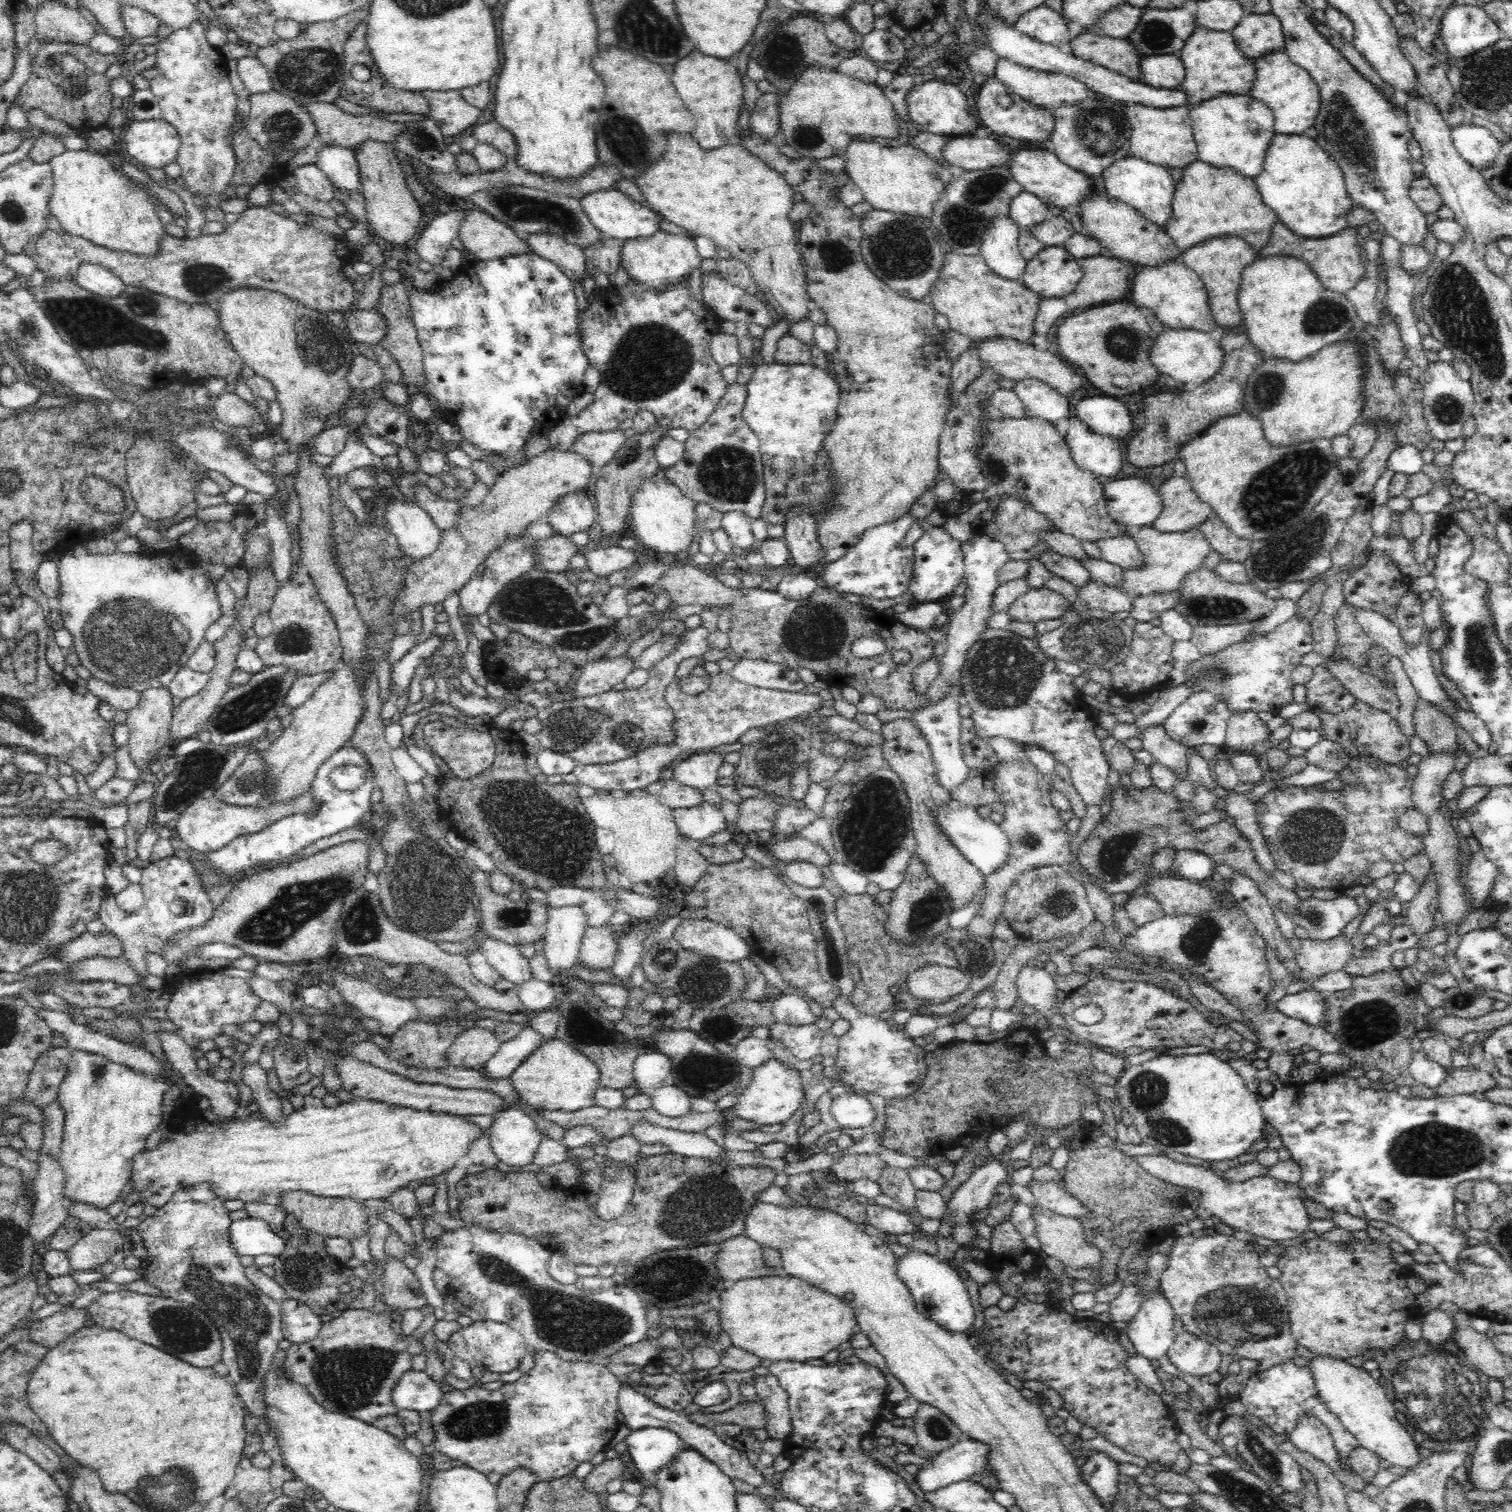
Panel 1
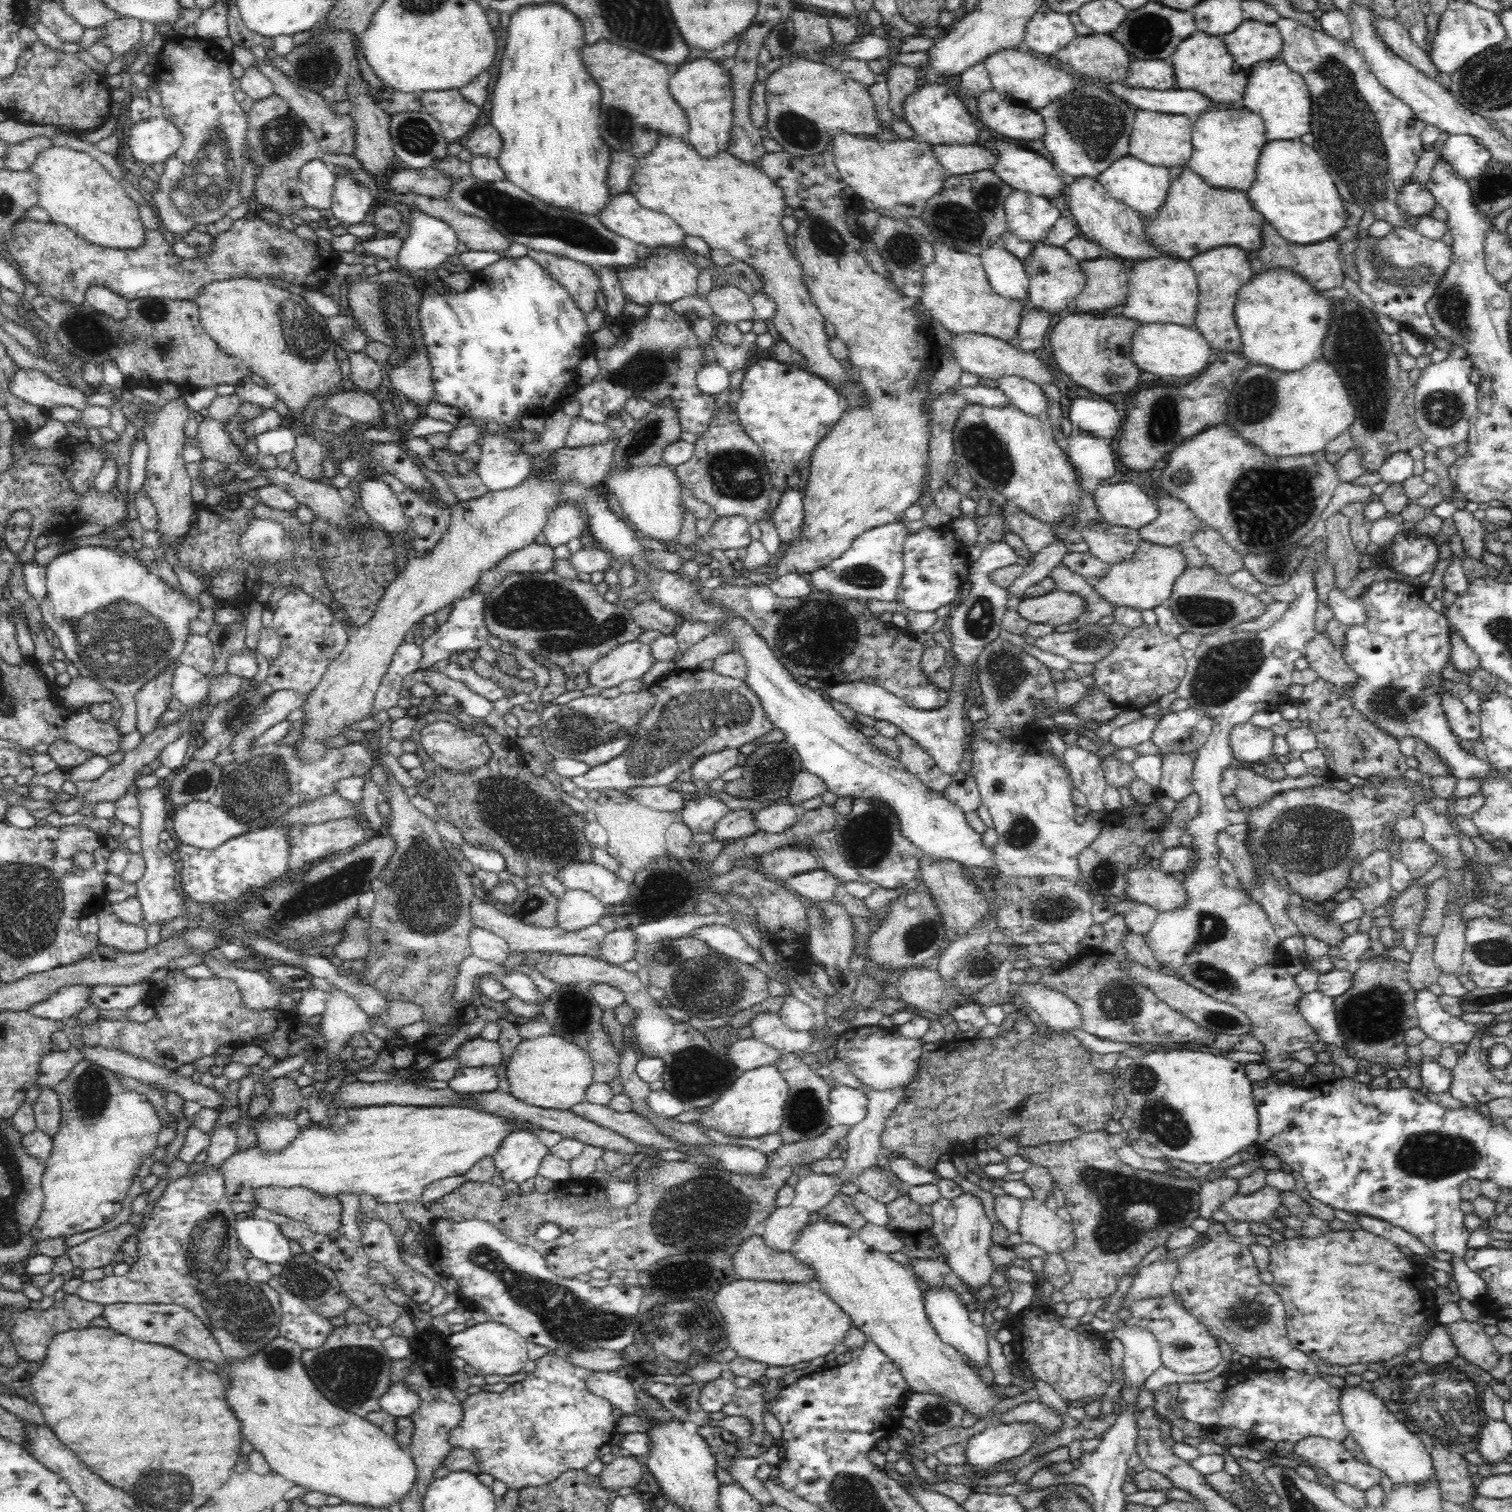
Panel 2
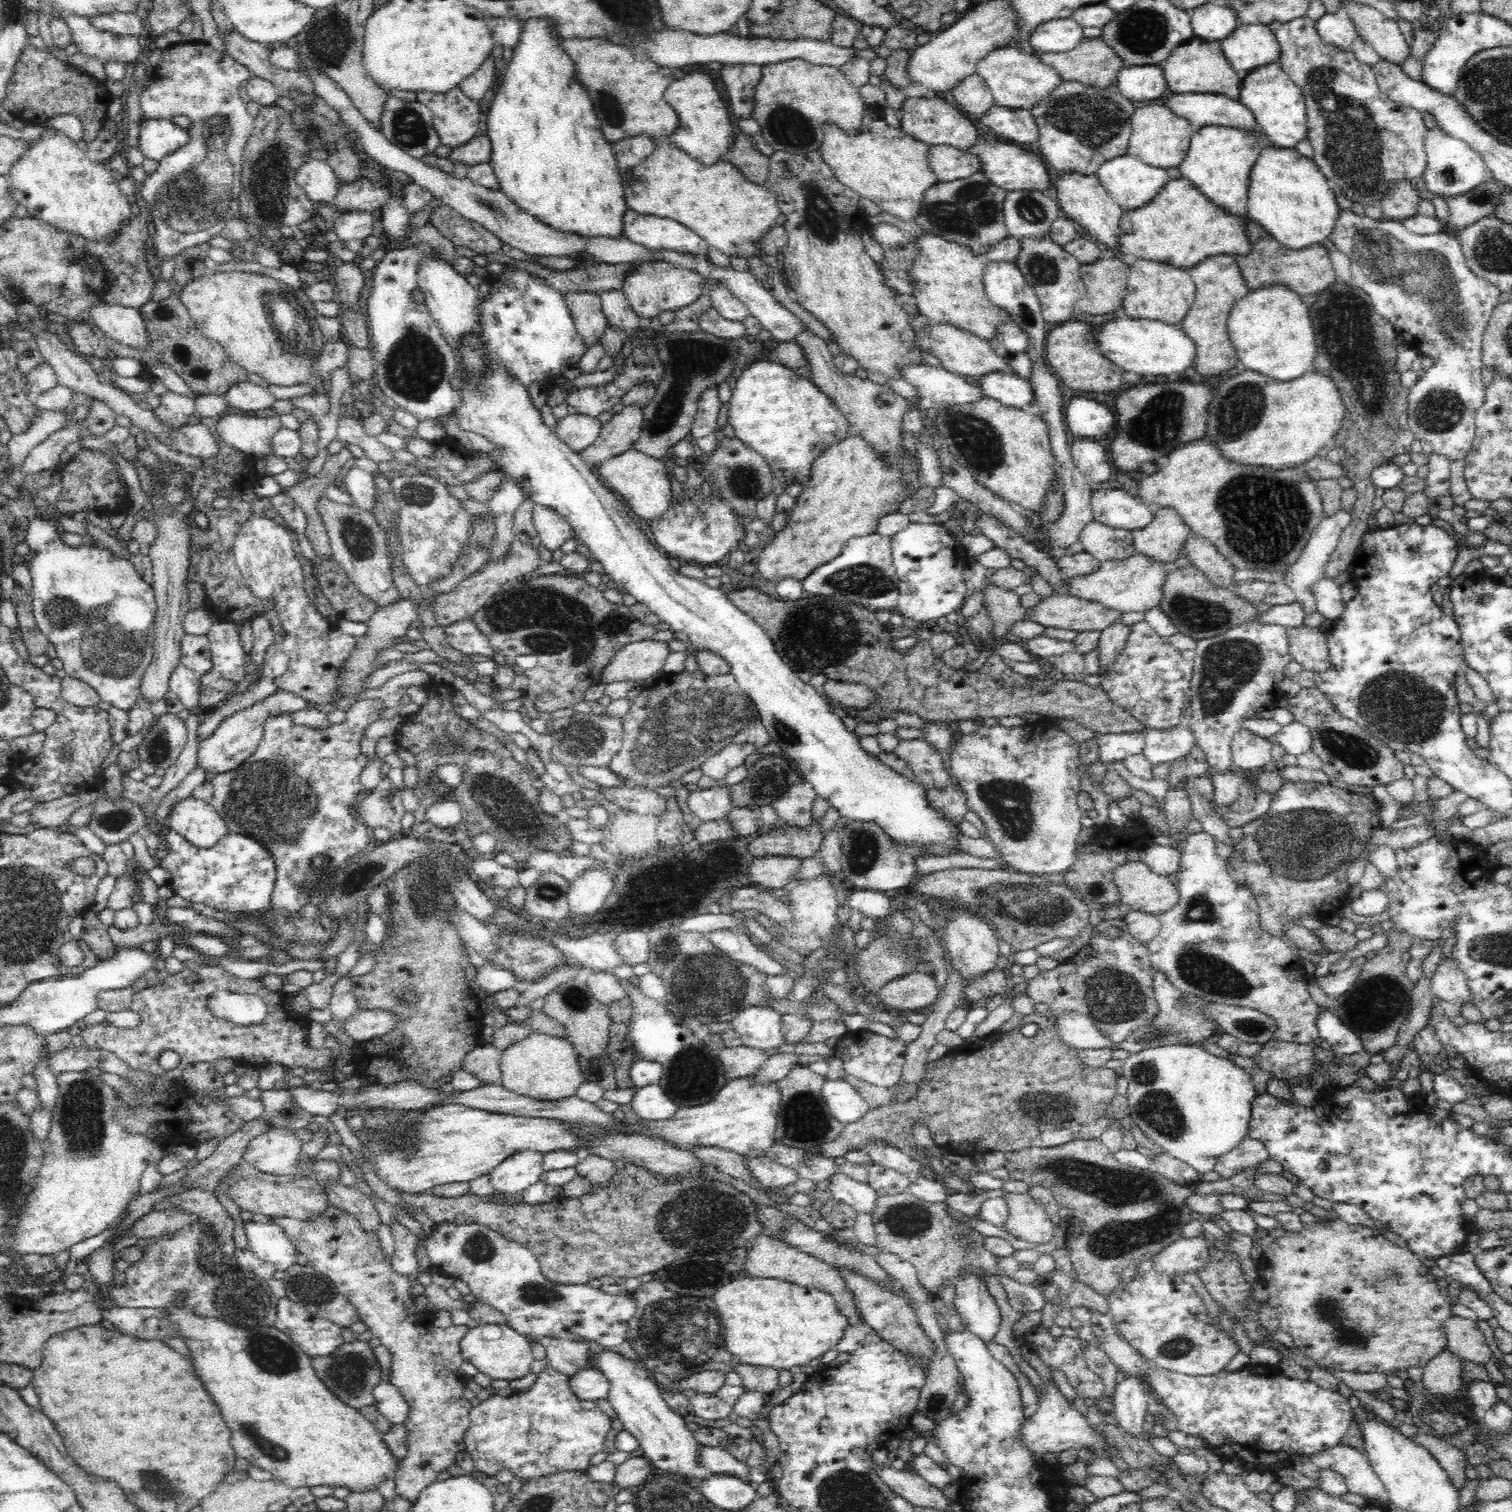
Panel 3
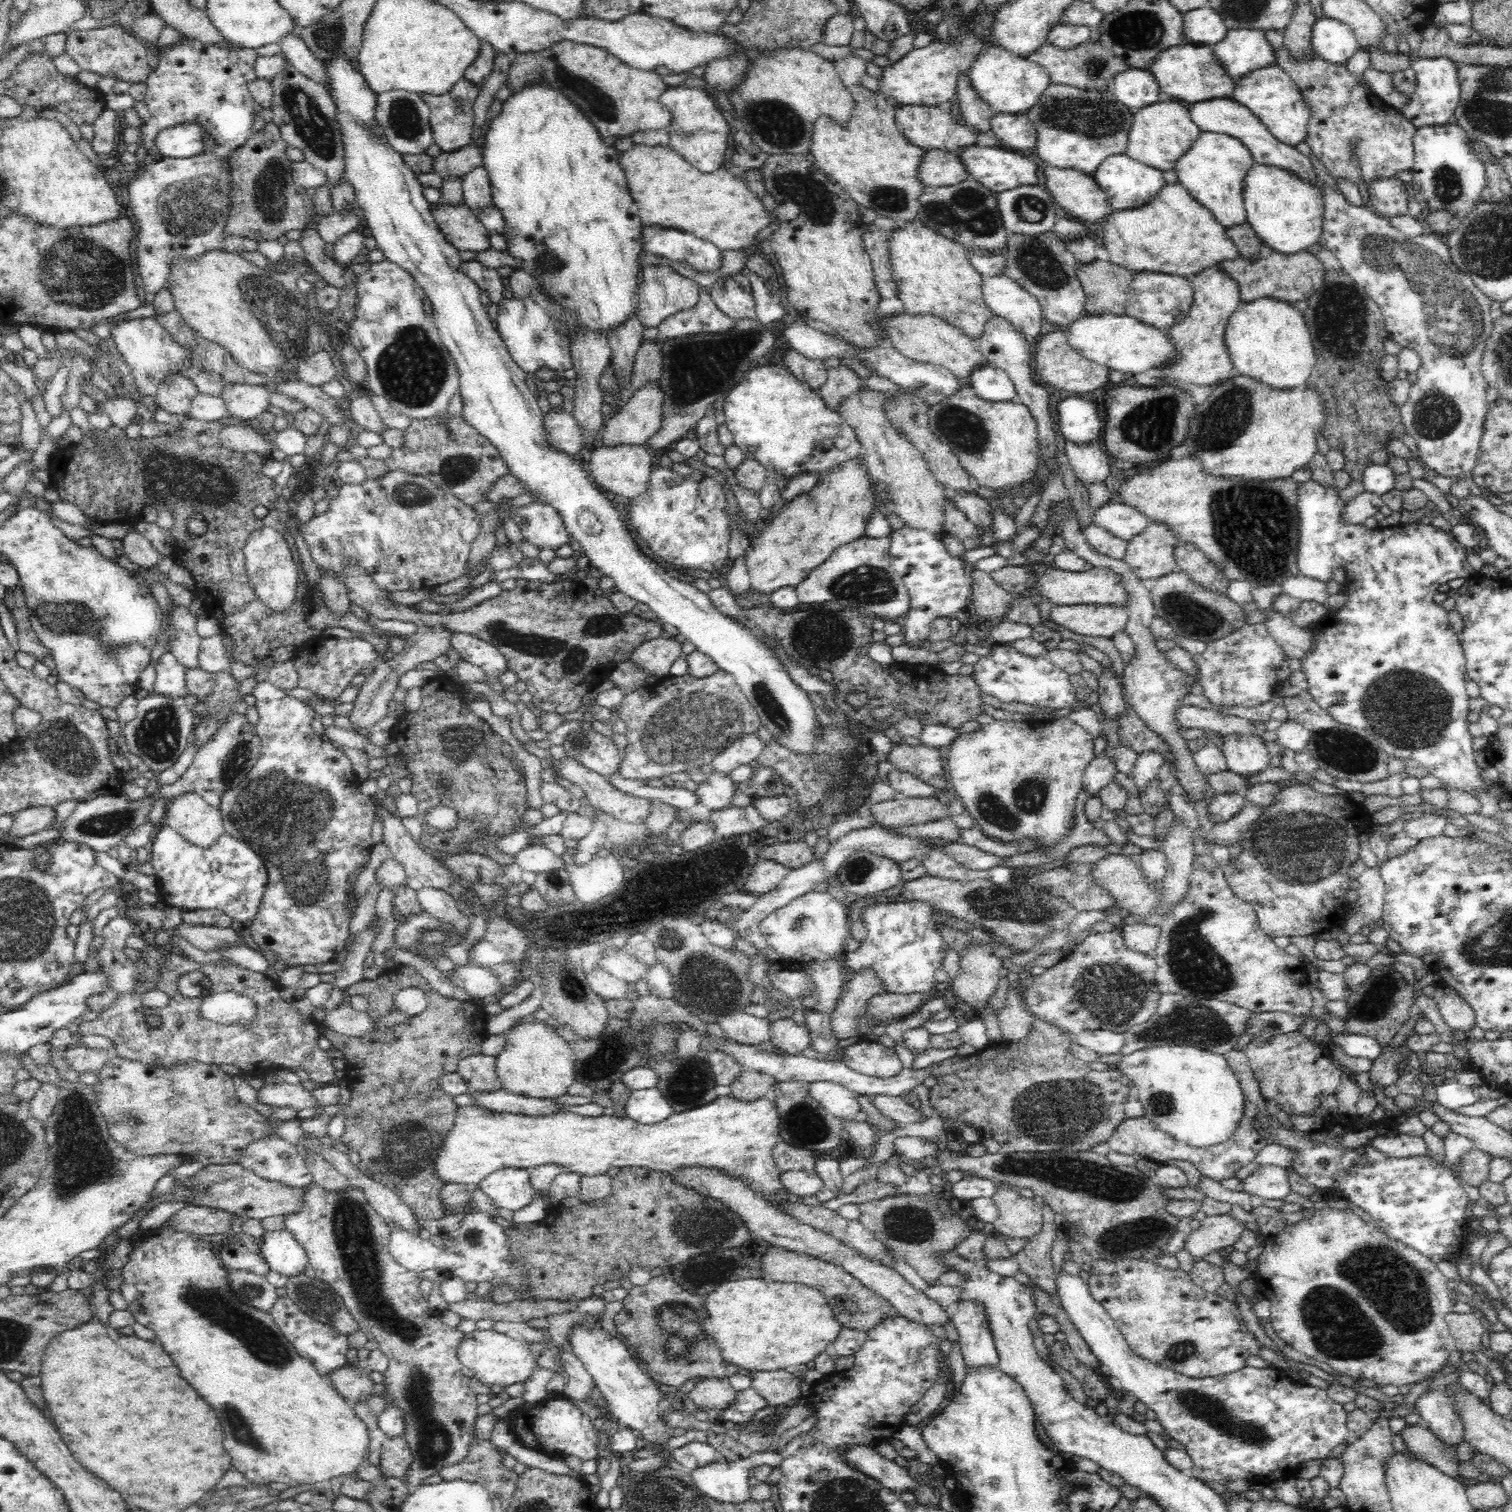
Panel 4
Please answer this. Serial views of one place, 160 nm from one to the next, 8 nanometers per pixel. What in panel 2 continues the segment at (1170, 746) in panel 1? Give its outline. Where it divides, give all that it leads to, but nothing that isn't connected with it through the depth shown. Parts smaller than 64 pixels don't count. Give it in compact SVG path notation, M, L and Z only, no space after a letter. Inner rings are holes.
M1161 754L1161 781L1156 788L1160 797L1171 798L1178 804L1194 793L1194 762L1188 754Z

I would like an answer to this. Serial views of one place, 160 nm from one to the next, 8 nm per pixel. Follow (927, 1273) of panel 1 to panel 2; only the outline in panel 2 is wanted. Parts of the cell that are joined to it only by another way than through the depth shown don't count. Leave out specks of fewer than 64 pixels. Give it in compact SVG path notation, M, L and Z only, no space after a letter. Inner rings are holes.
M928 1286L923 1295L924 1309L929 1321L940 1335L944 1343L962 1353L974 1368L979 1369L988 1364L988 1341L986 1341L986 1330L982 1325L976 1325L970 1320L970 1309L961 1300L959 1293L947 1286Z

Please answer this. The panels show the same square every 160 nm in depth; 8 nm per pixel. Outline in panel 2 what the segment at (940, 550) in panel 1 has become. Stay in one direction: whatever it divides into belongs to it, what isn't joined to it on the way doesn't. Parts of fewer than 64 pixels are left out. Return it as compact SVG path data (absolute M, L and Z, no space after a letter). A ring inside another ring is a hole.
M924 527L904 540L902 561L904 574L896 601L916 612L935 612L941 606L956 602L960 586L968 581L969 557L967 547L954 538L950 530Z

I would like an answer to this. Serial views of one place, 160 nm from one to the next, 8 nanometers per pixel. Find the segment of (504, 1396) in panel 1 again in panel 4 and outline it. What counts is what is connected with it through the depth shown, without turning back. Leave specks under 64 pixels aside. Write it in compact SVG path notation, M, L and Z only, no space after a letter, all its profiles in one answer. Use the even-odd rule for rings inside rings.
M549 1394L544 1401L536 1403L530 1408L518 1407L505 1418L495 1416L492 1411L488 1414L478 1415L475 1418L474 1431L476 1437L491 1440L492 1431L498 1422L508 1422L508 1428L516 1437L516 1442L522 1443L528 1449L540 1451L551 1457L576 1456L582 1460L598 1458L599 1436L592 1424L592 1418L575 1406L570 1397L563 1394Z

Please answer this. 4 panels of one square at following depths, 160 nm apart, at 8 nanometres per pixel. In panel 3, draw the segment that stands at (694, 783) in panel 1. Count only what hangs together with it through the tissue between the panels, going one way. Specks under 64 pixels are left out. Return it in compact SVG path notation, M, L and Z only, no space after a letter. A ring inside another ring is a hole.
M750 743L732 744L714 754L700 767L703 774L710 778L724 779L730 770L745 764L747 756L758 748Z

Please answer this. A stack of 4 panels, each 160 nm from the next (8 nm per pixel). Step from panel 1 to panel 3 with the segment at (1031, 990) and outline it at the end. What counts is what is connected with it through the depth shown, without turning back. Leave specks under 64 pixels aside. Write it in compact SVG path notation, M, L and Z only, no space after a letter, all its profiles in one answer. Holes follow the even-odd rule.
M1064 1013L1063 1016L1053 1017L1053 1021L1064 1042L1078 1050L1111 1048L1114 1043L1101 1033L1086 1014Z

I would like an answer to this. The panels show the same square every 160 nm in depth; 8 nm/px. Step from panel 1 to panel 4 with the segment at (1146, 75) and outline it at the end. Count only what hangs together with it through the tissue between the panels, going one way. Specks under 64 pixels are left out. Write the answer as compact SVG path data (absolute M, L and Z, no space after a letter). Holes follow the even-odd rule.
M1130 67L1113 77L1110 90L1116 100L1128 106L1133 113L1163 99L1156 77L1148 69Z

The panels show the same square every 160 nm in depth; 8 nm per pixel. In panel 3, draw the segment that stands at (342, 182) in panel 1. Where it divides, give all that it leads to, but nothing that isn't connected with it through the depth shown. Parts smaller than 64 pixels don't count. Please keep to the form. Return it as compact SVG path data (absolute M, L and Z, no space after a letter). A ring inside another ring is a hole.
M348 210L336 218L334 230L341 242L363 240L373 235L375 221L375 212Z

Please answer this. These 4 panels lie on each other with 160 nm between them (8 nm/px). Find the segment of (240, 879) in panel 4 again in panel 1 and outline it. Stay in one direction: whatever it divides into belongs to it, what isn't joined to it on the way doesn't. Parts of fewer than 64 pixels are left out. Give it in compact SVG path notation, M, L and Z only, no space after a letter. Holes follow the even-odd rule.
M347 743L336 754L332 754L332 757L328 758L328 761L322 764L317 770L315 779L311 782L310 791L313 800L316 803L320 803L320 807L322 807L316 814L292 814L292 816L286 816L280 822L276 822L276 824L272 824L272 826L260 832L235 838L220 850L200 852L204 856L202 860L210 866L212 874L222 874L224 872L226 876L236 877L236 874L240 874L242 870L256 868L256 866L266 864L270 860L274 862L274 860L280 860L280 858L288 858L288 856L300 852L302 848L306 848L306 846L312 844L312 842L316 842L316 840L320 840L320 838L332 836L332 834L336 834L346 828L356 827L363 816L371 810L373 804L370 794L374 790L374 787L372 765L363 757L360 750L357 750L351 743ZM345 764L358 765L366 772L366 778L358 787L358 790L344 792L338 790L330 782L330 773L334 768L344 766Z

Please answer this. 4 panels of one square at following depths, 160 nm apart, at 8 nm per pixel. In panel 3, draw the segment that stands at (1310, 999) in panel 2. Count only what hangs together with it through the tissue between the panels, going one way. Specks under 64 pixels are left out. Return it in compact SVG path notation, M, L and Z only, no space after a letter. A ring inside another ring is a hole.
M1328 1007L1319 1008L1316 1026L1319 1030L1318 1036L1324 1040L1324 1045L1335 1053L1349 1055L1363 1050L1364 1042L1360 1037L1342 1024L1340 1017Z

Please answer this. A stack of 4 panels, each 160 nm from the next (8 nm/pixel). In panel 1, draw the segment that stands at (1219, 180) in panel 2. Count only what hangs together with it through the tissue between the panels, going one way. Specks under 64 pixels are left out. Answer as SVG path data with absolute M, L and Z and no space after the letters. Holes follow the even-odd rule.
M1219 94L1190 106L1190 118L1197 144L1197 157L1218 169L1230 168L1245 177L1256 178L1264 166L1265 154L1274 131L1272 111L1262 101L1246 94Z

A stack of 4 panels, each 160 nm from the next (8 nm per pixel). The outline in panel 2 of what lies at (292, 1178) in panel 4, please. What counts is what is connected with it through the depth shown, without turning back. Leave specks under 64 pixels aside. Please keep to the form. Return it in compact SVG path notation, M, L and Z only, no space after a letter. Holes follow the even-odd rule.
M259 1115L257 1124L257 1144L265 1154L280 1154L288 1148L298 1136L300 1126L295 1119L288 1119L282 1115Z

